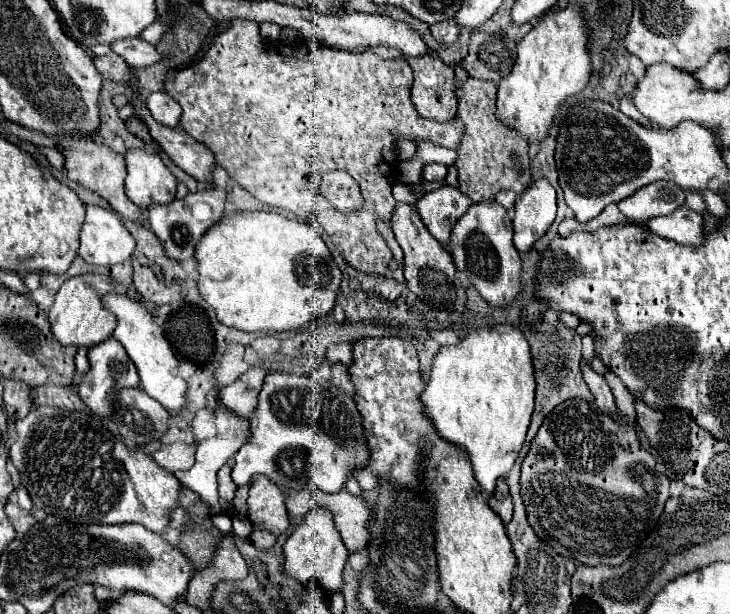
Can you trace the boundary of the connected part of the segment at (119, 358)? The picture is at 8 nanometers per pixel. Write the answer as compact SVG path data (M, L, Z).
M114 337L106 339L104 343L94 345L88 351L88 359L90 359L90 371L80 381L76 381L76 387L80 391L82 401L88 405L88 409L92 409L92 413L96 417L106 417L108 419L112 415L112 403L116 399L116 393L124 387L138 387L140 377L136 373L134 363L128 357L128 353L120 345L120 341L116 341Z

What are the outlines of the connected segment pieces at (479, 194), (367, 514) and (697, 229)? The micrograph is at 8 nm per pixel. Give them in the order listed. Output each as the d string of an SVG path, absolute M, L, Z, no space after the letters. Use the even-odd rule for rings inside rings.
M468 79L468 81L456 81L454 93L458 97L458 119L464 123L464 135L460 139L460 145L456 147L456 161L454 167L458 171L460 191L470 197L474 203L494 199L498 191L512 189L518 195L528 187L532 175L530 175L530 157L528 157L528 143L510 127L506 127L502 121L496 119L496 85L492 81L480 81L480 79Z
M308 485L304 489L286 489L286 507L288 507L288 493L300 493L300 503L290 503L290 515L292 517L304 517L304 513L308 509L312 509L316 503L322 503L324 507L330 507L330 511L334 513L334 523L342 535L342 541L346 545L346 549L350 553L356 553L356 551L362 551L368 547L368 523L372 519L372 509L370 505L366 503L366 499L362 495L352 495L344 489L340 489L338 493L324 493L320 489L316 489L314 485Z
M686 205L672 211L672 215L652 217L648 221L648 227L652 229L652 233L664 239L674 239L676 243L686 245L702 245L702 215L688 209Z

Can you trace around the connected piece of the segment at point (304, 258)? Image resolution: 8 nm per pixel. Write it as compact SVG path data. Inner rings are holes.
M234 211L232 215L224 215L218 223L214 223L200 237L196 251L194 251L194 259L198 263L198 291L200 291L202 299L210 307L214 307L218 321L222 321L228 327L240 329L240 331L288 331L288 329L298 329L300 325L308 323L316 315L328 315L336 303L340 281L342 281L342 273L340 273L338 265L334 263L334 259L332 259L326 243L322 241L322 237L308 223L288 219L288 217L284 217L280 213L272 213L272 211Z

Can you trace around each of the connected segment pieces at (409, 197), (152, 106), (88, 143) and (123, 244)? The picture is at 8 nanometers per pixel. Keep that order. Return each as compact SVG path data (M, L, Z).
M398 183L398 185L394 185L394 197L398 199L398 201L412 201L414 205L416 205L416 195L410 191L410 187L406 187L404 183Z
M164 91L150 93L146 97L146 105L148 105L152 117L156 117L156 121L160 121L162 125L168 125L168 127L178 127L182 107L172 97L168 97Z
M72 135L72 137L62 137L60 145L64 147L64 157L66 157L66 171L68 171L68 179L88 187L90 191L102 195L112 209L122 217L122 219L130 219L130 221L140 221L140 225L144 223L142 219L142 209L138 205L134 205L126 191L124 191L124 157L118 153L112 153L106 145L96 143L94 137L84 137L84 135Z
M86 205L86 219L80 229L80 249L78 255L90 263L90 265L116 265L130 259L130 253L134 251L134 239L122 225L122 219L104 207L98 205Z

